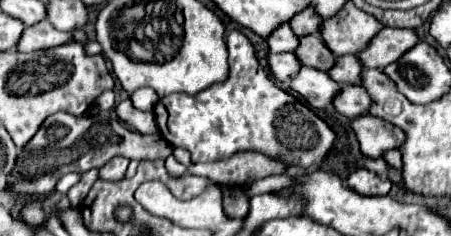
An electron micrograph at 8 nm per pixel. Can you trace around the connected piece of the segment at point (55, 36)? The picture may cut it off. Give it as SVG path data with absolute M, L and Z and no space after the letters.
M41 20L23 30L17 48L19 48L19 52L47 50L47 48L55 48L55 46L69 42L69 38L71 38L69 32L61 32L61 30L53 28L47 20Z

